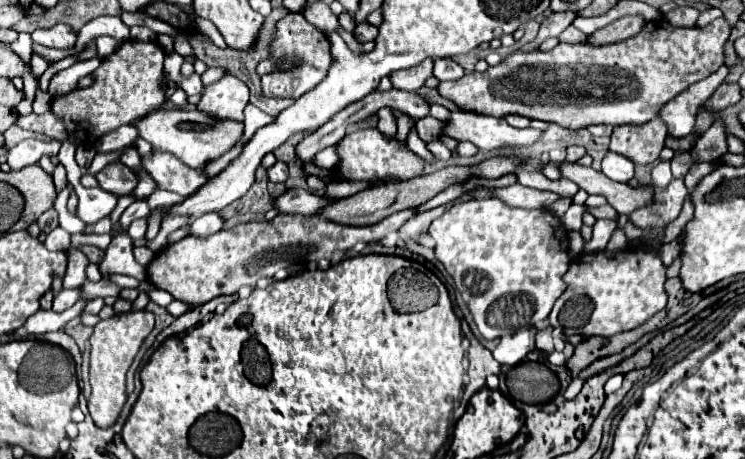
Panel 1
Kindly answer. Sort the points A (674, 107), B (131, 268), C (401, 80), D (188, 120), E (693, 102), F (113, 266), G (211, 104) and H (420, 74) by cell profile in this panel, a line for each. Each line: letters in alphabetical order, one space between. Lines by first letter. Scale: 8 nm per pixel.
A E
B F
C H
D
G

